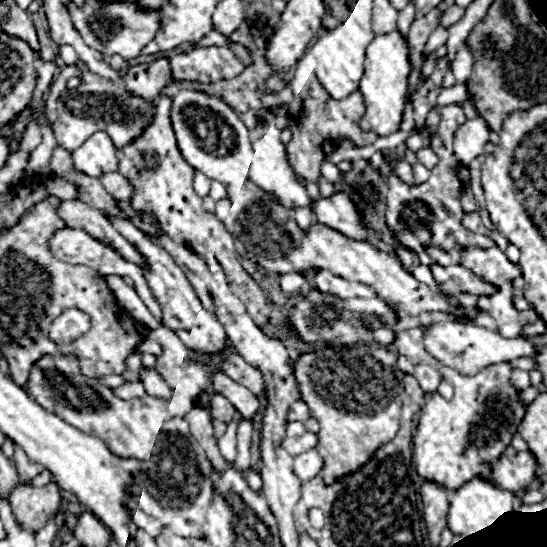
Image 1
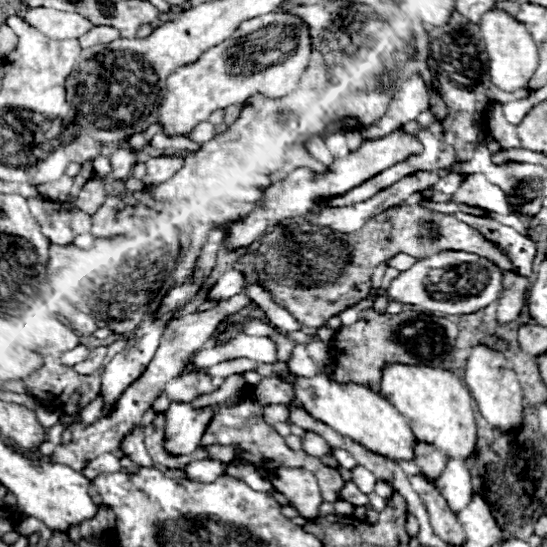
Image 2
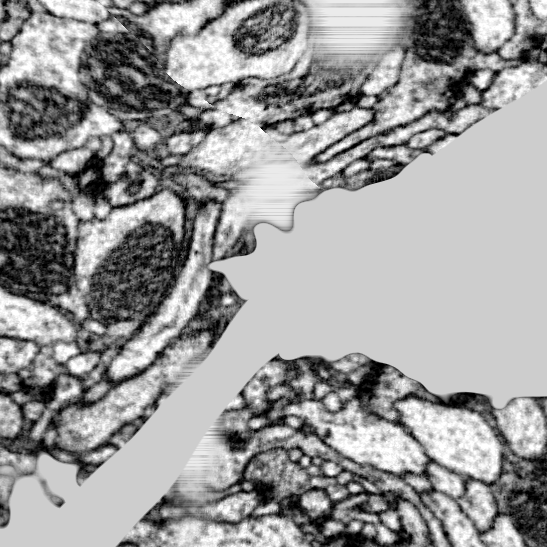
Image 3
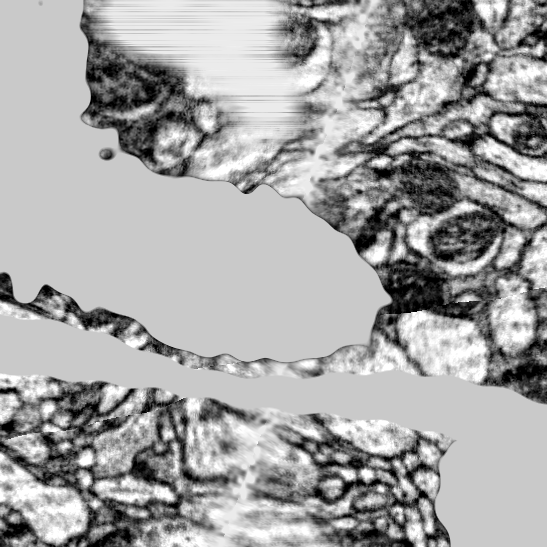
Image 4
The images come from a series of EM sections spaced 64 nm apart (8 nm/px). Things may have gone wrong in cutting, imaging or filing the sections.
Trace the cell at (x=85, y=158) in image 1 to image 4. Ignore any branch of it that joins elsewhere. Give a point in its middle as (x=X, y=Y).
(x=526, y=168)

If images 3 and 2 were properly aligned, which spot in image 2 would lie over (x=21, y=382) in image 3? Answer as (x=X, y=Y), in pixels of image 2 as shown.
(x=33, y=389)

